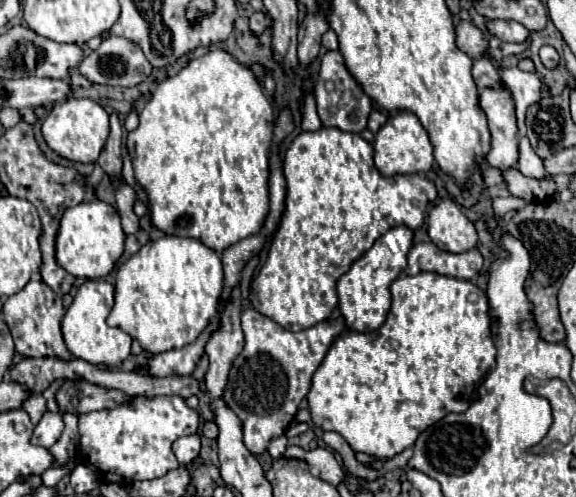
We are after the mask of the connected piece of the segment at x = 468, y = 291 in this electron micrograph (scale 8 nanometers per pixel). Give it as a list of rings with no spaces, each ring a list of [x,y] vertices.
[[[420,272],[416,276],[402,274],[400,278],[396,278],[392,282],[390,292],[392,292],[392,308],[390,308],[390,314],[384,320],[384,324],[374,332],[366,332],[366,334],[344,332],[342,336],[338,336],[334,340],[332,348],[328,350],[326,358],[322,360],[318,370],[314,372],[312,388],[308,392],[308,404],[310,404],[310,414],[312,414],[314,426],[320,426],[322,430],[338,432],[352,446],[354,452],[364,452],[364,454],[376,456],[378,460],[390,460],[396,454],[400,454],[404,448],[414,446],[418,434],[424,432],[428,426],[436,424],[448,412],[464,412],[464,410],[468,410],[468,406],[478,398],[480,384],[484,382],[484,378],[488,376],[488,372],[496,364],[496,348],[494,348],[492,334],[490,334],[492,318],[488,316],[488,298],[486,298],[484,290],[480,290],[474,282],[458,280],[458,278],[452,278],[452,276],[440,276],[440,274],[434,274],[434,272]]]

